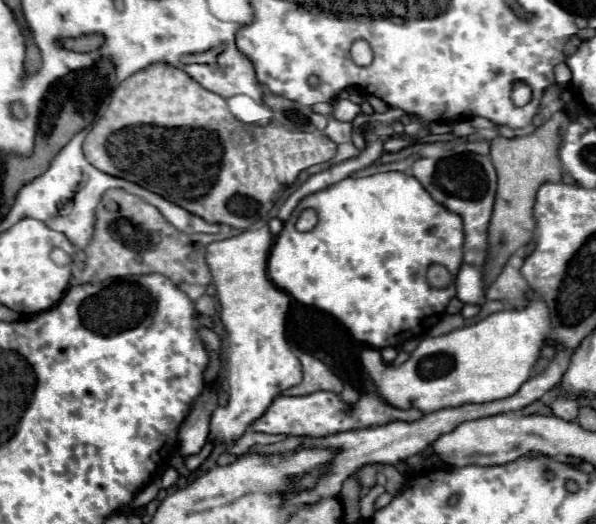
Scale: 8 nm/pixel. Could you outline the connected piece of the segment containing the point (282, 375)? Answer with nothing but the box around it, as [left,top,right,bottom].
[205,225,303,445]

